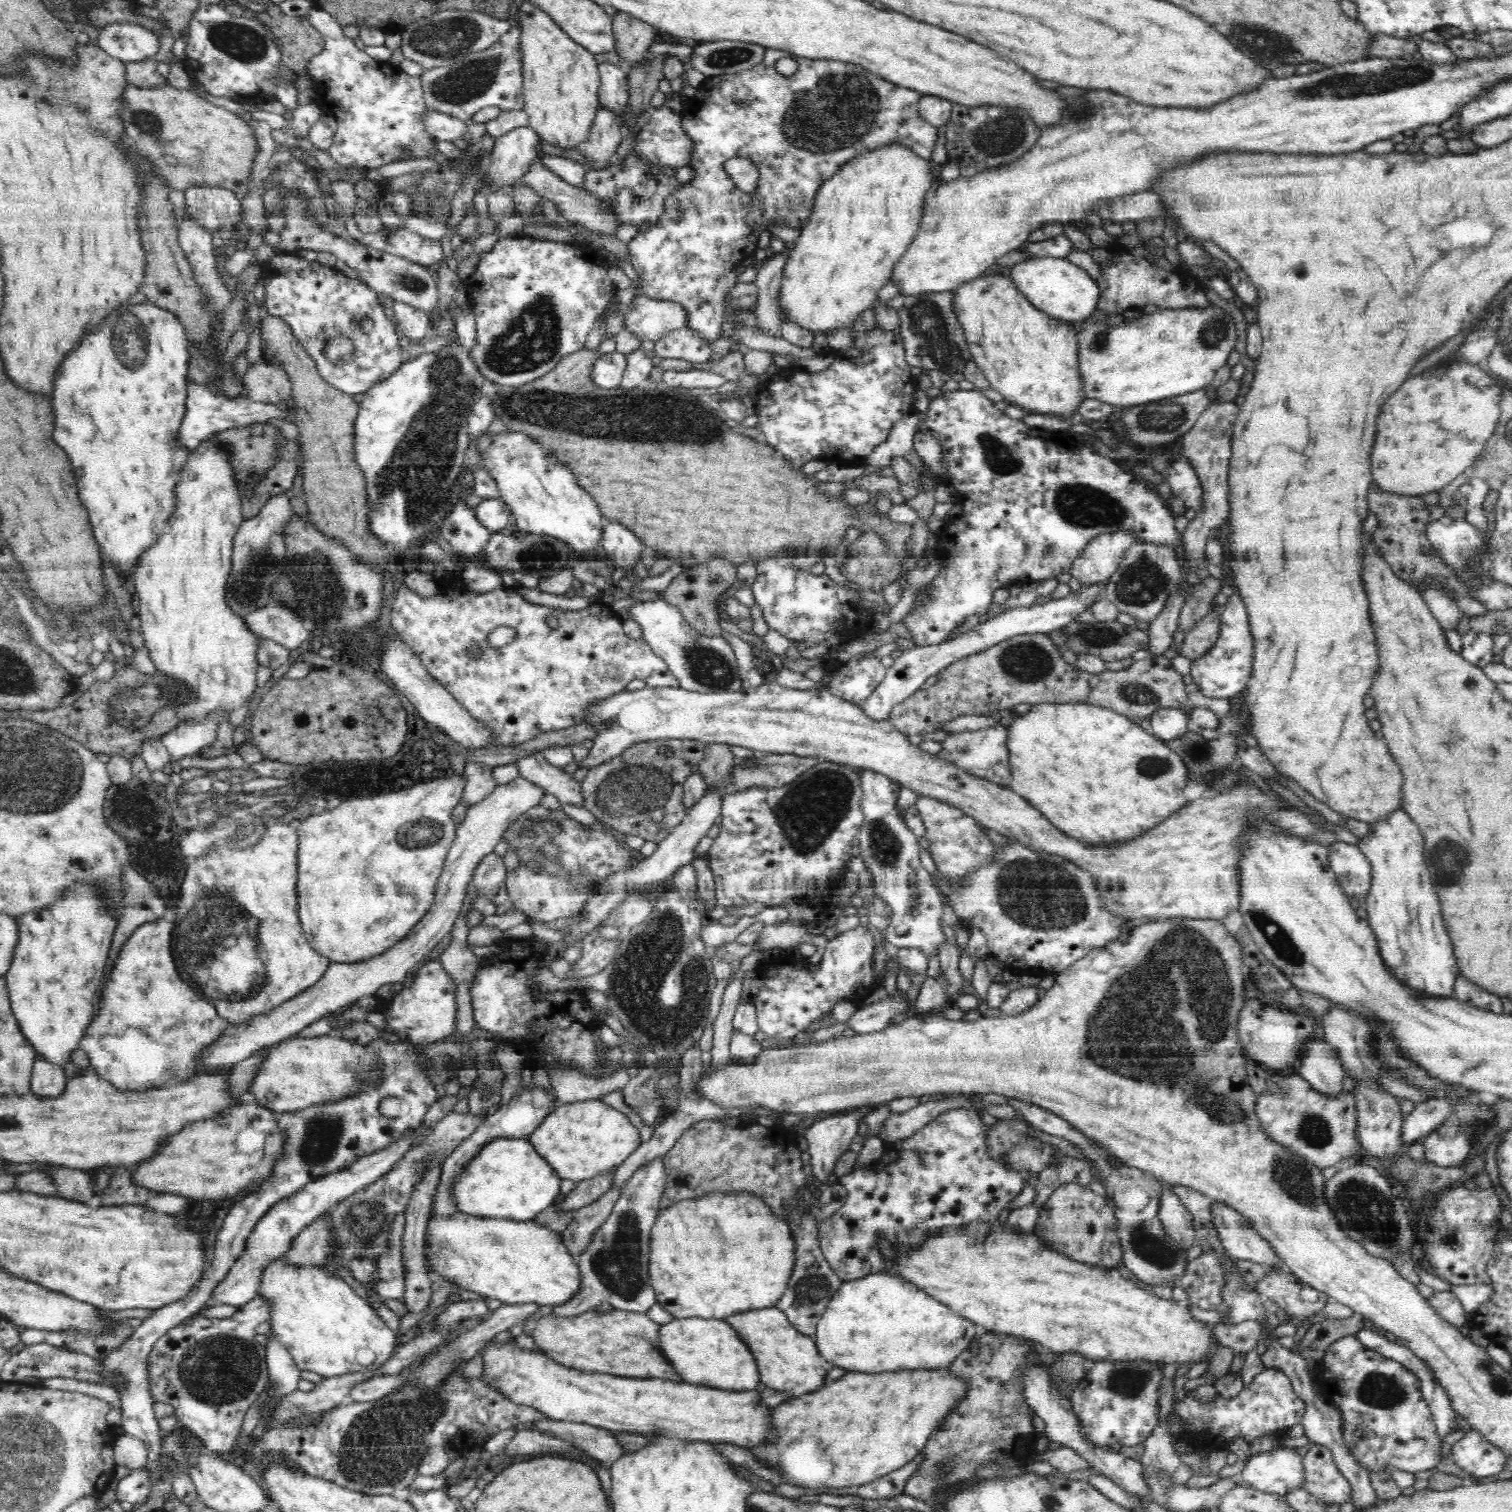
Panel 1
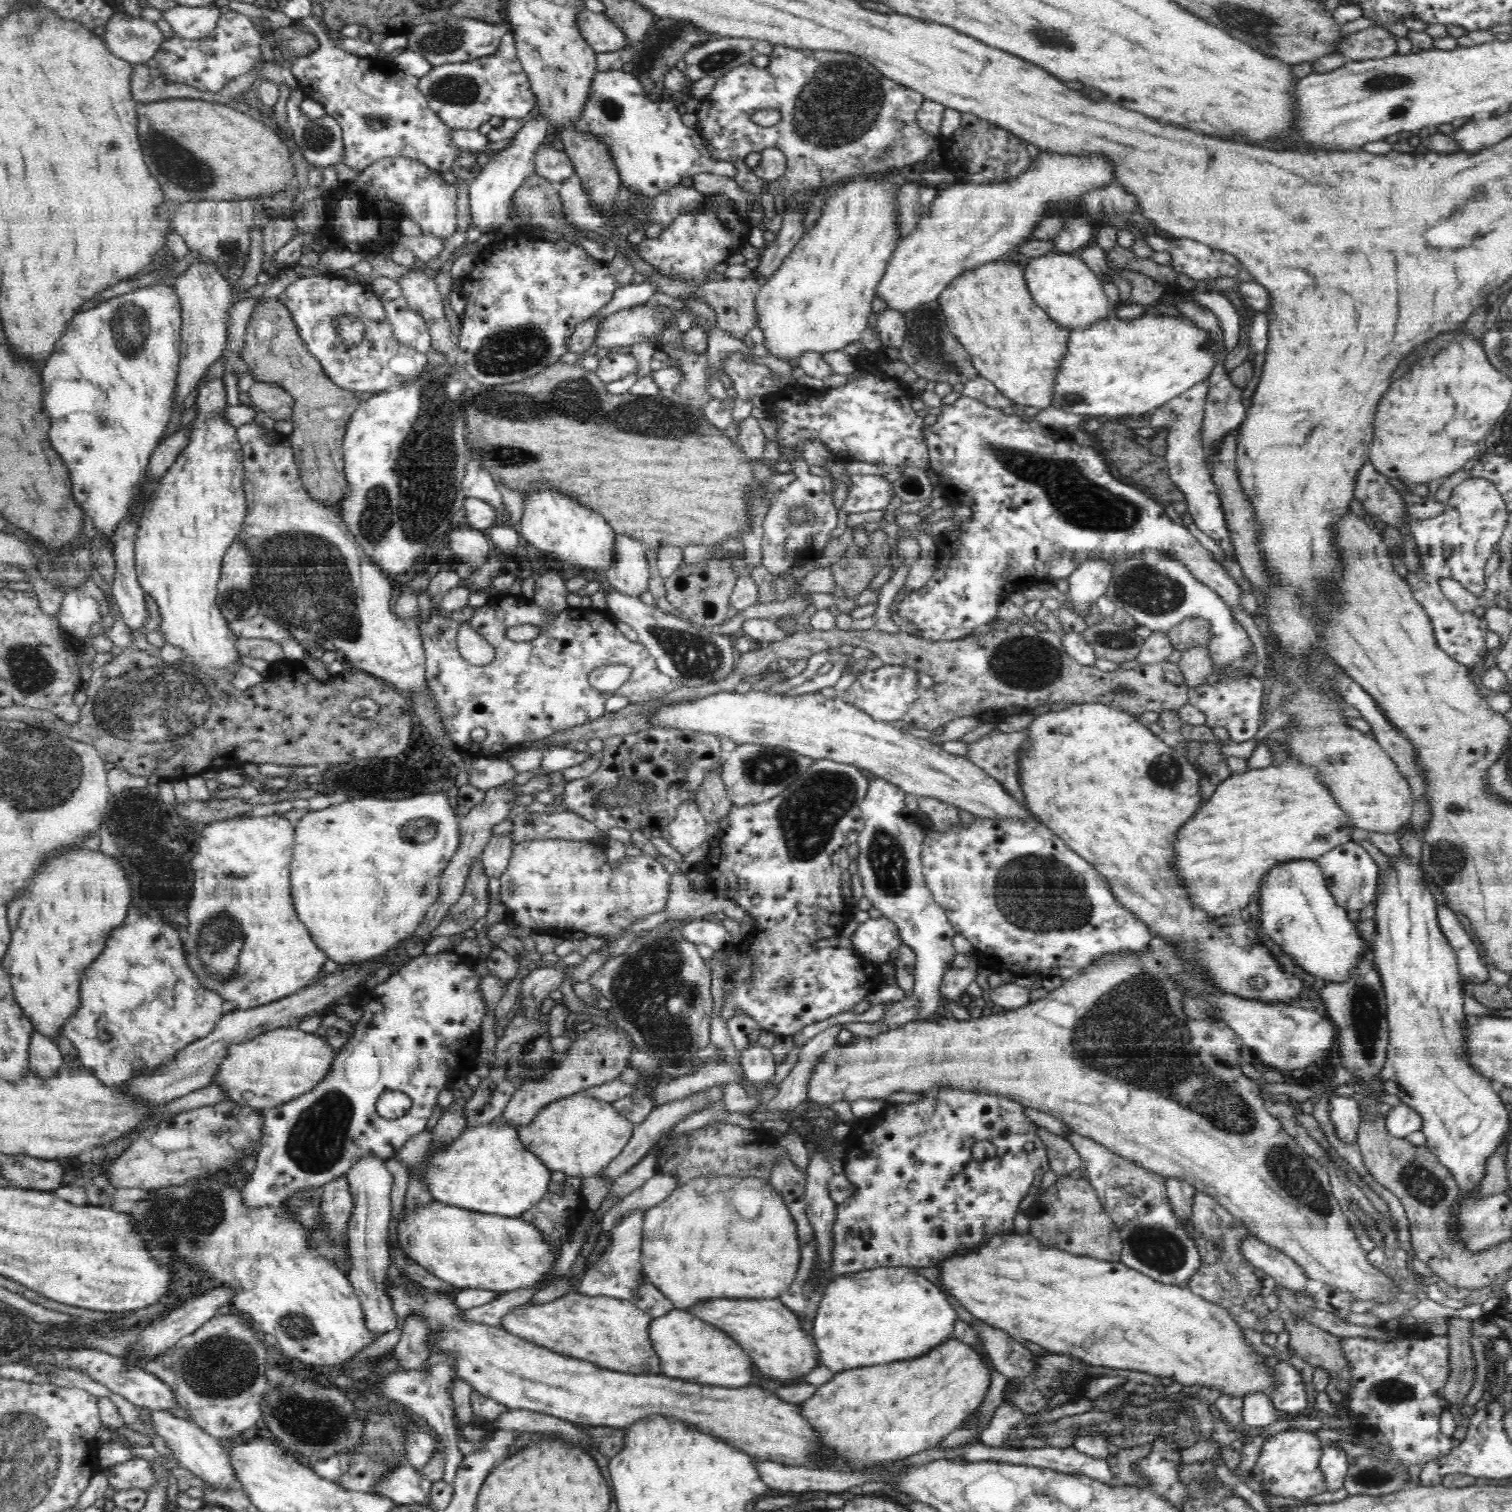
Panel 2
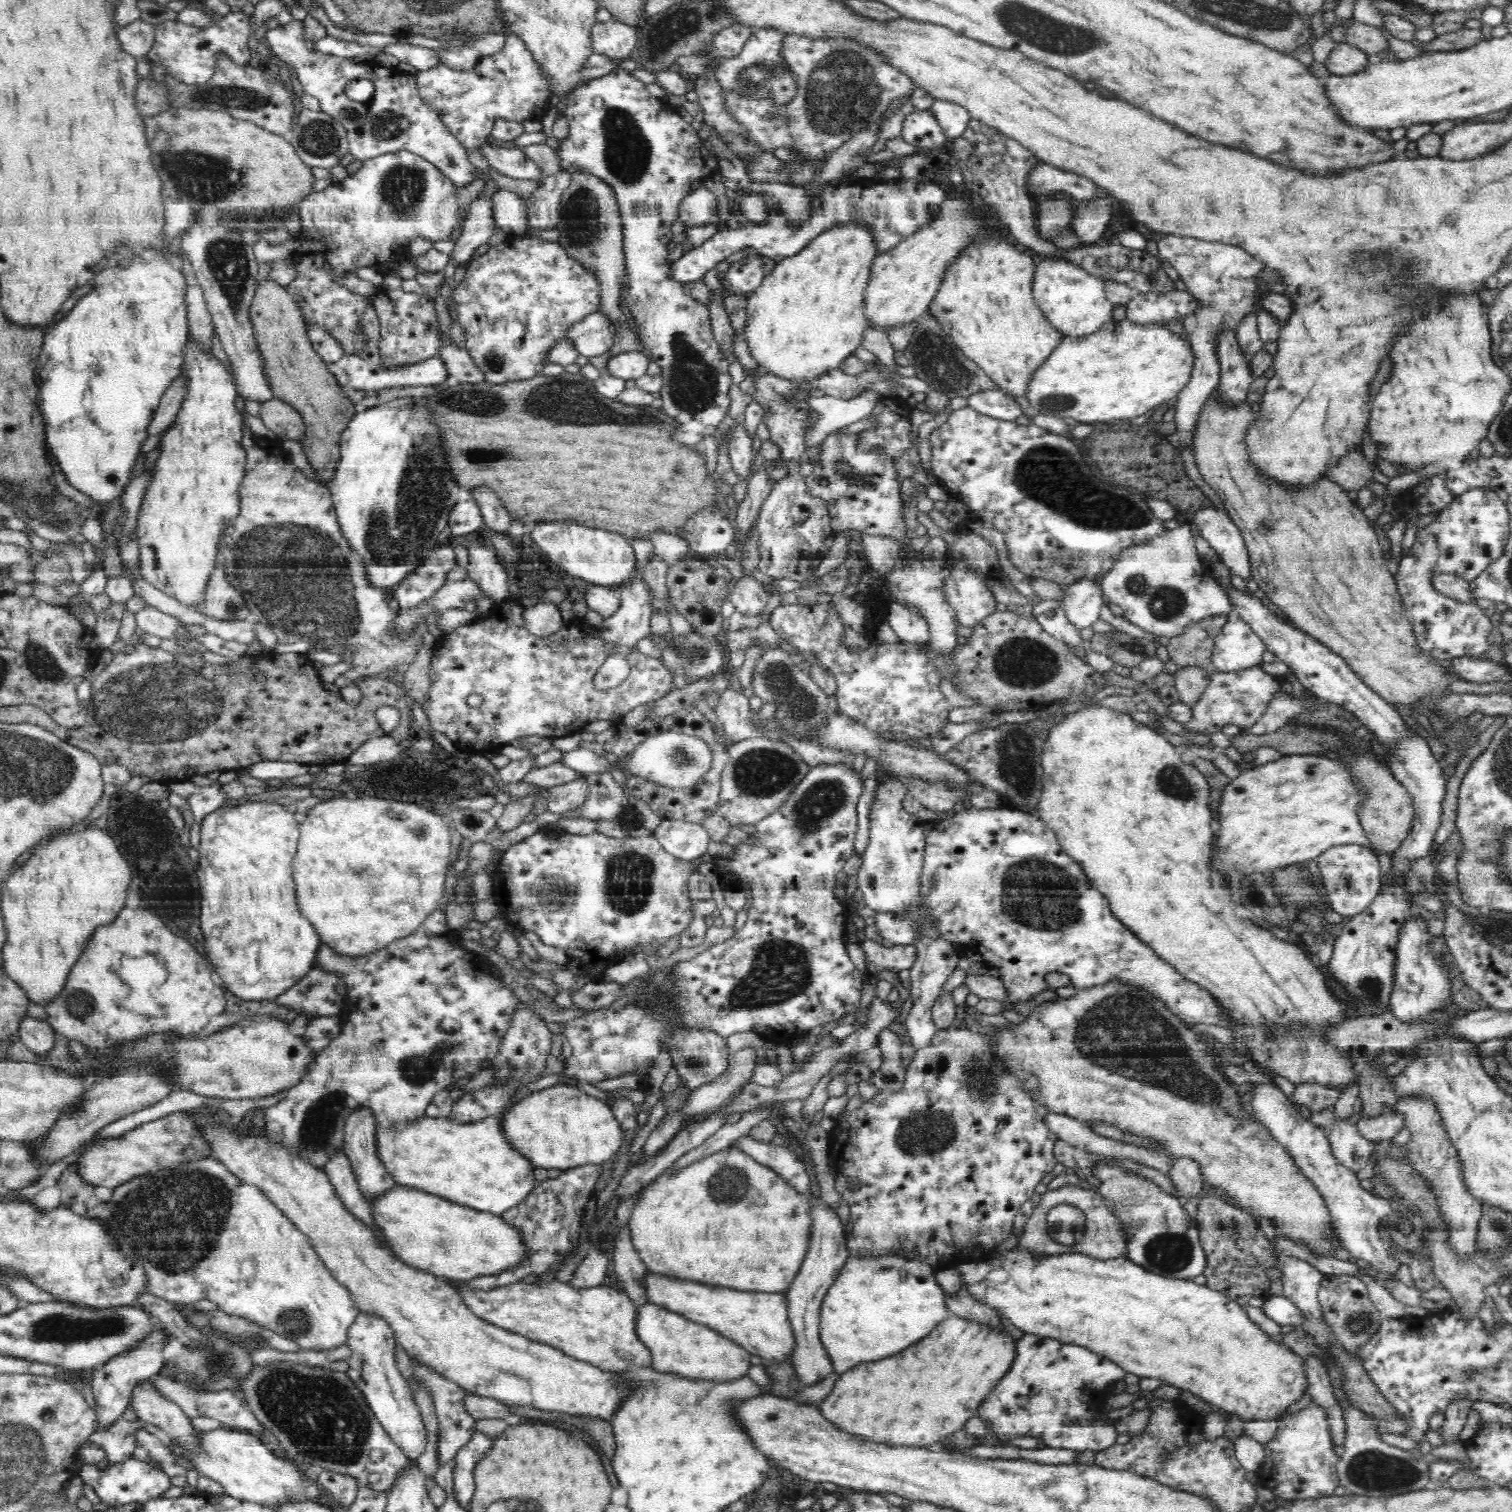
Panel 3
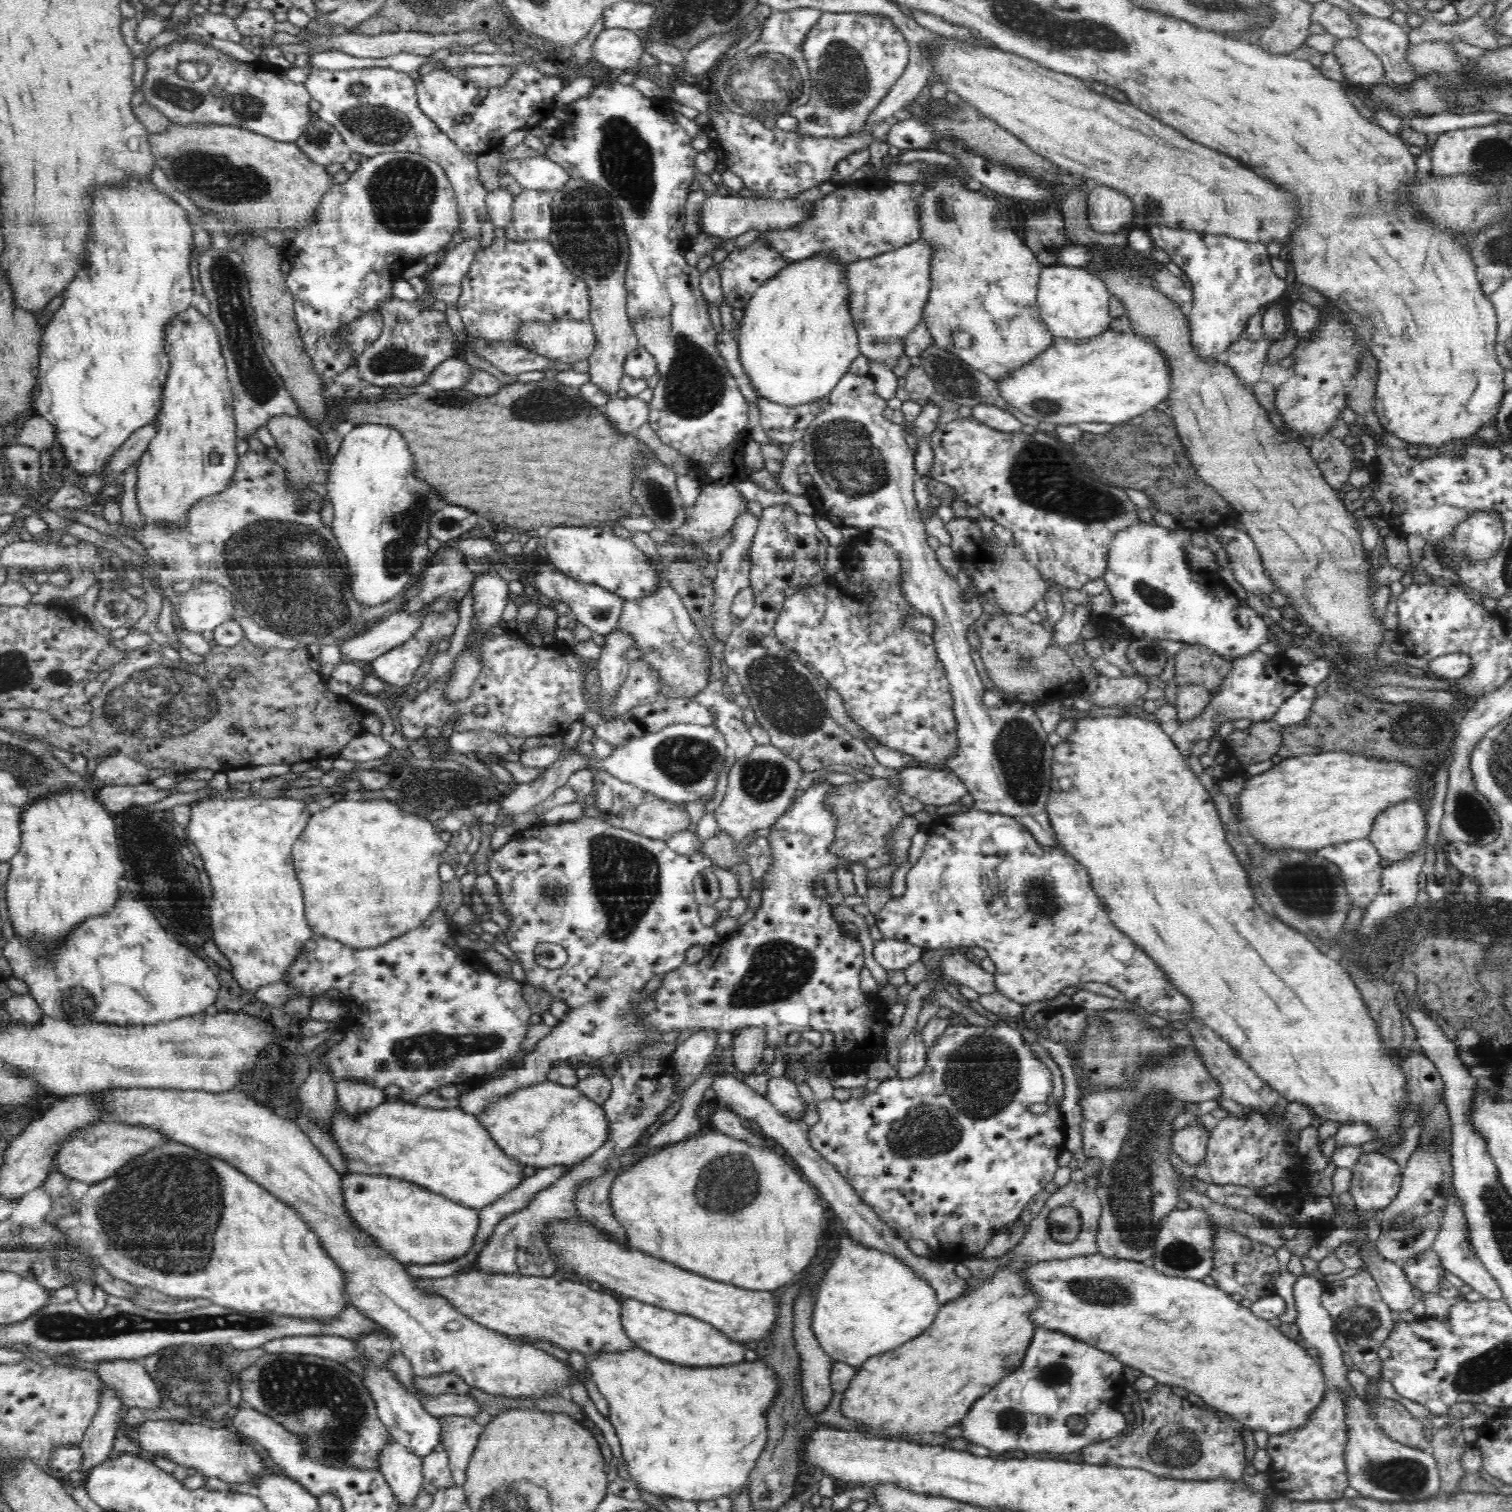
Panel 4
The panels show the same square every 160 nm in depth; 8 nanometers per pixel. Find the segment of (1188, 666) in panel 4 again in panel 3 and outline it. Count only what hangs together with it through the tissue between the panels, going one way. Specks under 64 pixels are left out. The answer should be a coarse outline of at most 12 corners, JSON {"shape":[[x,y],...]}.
{"shape":[[1224,616],[1188,626],[1166,640],[1177,668],[1214,672],[1211,658]]}

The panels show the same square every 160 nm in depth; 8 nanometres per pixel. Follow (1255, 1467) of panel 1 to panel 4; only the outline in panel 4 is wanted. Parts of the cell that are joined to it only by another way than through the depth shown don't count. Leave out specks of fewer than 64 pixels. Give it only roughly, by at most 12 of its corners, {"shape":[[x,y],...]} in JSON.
{"shape":[[1349,1392],[1271,1436],[1270,1486],[1293,1501],[1344,1499]]}

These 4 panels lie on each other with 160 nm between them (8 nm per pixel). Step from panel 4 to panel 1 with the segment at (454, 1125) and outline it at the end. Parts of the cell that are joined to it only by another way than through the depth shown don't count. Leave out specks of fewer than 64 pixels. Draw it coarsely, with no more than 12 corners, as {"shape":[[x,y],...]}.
{"shape":[[528,1138],[484,1143],[452,1186],[459,1212],[530,1221],[561,1194]]}

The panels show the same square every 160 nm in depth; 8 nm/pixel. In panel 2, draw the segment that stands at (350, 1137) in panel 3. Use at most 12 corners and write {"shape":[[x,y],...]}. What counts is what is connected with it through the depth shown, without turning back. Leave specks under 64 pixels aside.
{"shape":[[386,1159],[356,1160],[346,1226],[366,1327],[398,1326],[383,1288],[393,1183]]}

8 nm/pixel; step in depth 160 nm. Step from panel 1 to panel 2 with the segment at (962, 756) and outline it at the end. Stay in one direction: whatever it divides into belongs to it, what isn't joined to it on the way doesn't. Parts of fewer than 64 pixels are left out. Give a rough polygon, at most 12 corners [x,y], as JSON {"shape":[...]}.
{"shape":[[997,728],[965,757],[1024,803],[1017,750],[1027,729]]}

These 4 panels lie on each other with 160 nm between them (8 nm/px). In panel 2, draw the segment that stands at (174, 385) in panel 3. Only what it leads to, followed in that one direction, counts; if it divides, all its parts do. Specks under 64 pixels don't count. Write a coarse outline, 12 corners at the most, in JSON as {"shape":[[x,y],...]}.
{"shape":[[196,261],[174,279],[181,351],[174,406],[222,356],[227,313],[277,277],[234,296],[218,267]]}

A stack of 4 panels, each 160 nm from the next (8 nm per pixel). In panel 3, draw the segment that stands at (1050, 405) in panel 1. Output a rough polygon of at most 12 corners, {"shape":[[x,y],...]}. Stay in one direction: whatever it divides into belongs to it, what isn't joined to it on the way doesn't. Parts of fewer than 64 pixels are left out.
{"shape":[[964,247],[928,310],[1024,398],[1064,337],[1033,299],[1032,257]]}

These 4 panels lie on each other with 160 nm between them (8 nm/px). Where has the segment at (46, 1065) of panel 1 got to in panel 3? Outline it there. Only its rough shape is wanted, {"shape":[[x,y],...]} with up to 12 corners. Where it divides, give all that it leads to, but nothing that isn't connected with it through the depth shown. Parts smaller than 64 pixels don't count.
{"shape":[[24,1016],[18,1030],[24,1046],[37,1056],[55,1046],[47,1021]]}

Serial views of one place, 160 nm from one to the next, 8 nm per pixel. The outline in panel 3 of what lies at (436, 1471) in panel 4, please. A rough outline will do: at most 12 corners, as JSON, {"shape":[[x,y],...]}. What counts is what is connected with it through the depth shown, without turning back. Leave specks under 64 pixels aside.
{"shape":[[413,1358],[413,1378],[432,1396],[439,1466],[477,1431],[468,1393]]}

